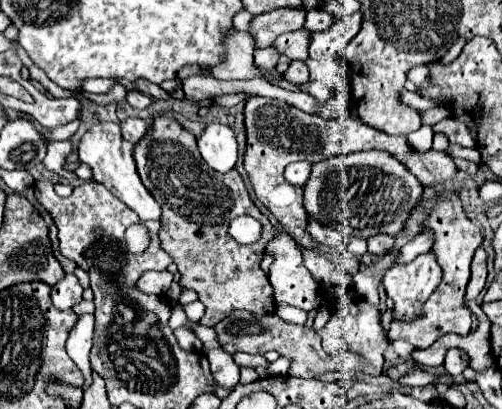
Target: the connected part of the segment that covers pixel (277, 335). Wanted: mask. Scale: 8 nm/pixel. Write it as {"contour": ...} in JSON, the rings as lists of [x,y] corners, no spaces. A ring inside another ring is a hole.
{"contour":[[[233,311],[227,315],[227,319],[221,319],[213,329],[217,333],[219,345],[227,353],[265,353],[265,351],[277,351],[281,357],[291,359],[289,375],[293,377],[319,377],[321,373],[329,371],[347,371],[357,369],[361,365],[361,357],[352,351],[342,353],[342,356],[331,357],[321,349],[321,337],[307,327],[299,327],[293,323],[285,323],[277,319],[277,315],[265,315],[265,317],[255,317],[247,311]]]}

